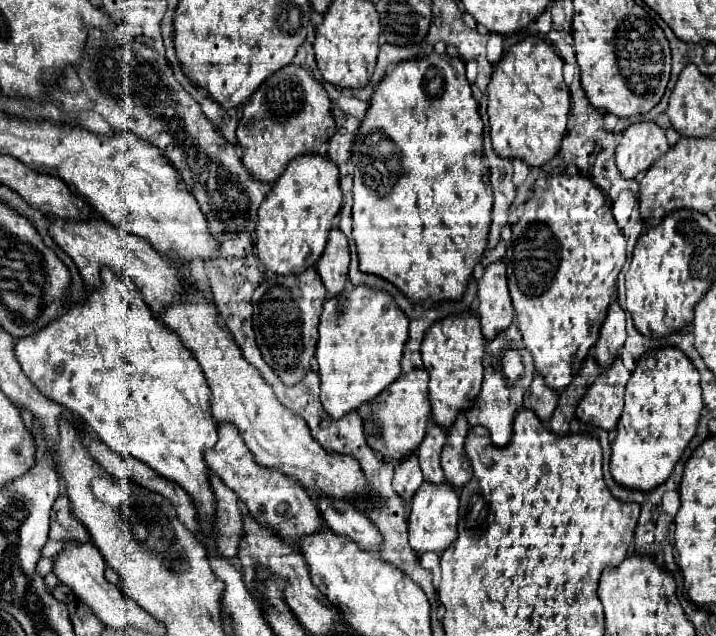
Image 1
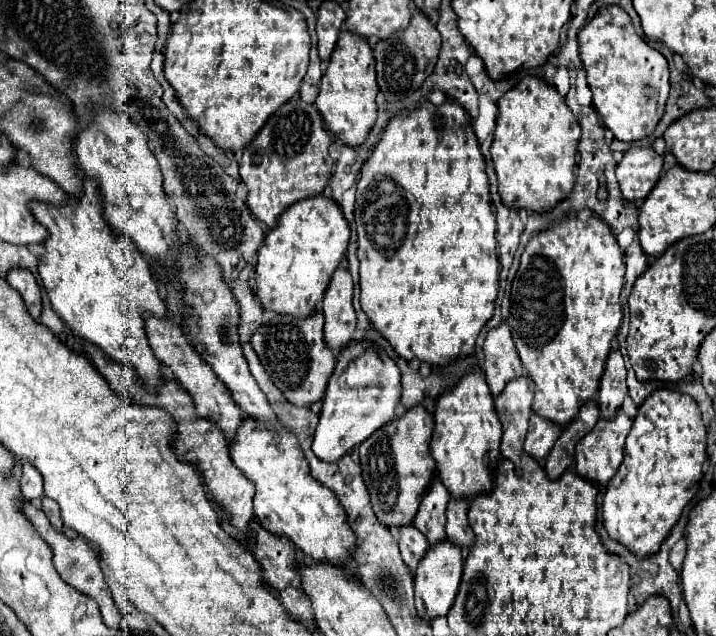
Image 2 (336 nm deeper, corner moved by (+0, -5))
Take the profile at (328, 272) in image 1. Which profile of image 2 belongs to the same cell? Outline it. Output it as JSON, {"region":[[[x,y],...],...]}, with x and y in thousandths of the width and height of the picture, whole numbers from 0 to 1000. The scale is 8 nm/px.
{"region":[[[475,417],[472,426],[466,426],[466,439],[461,439],[461,451],[455,454],[455,464],[450,470],[450,489],[455,498],[453,536],[466,552],[494,536],[497,492],[492,483],[492,458],[492,432],[486,420]]]}

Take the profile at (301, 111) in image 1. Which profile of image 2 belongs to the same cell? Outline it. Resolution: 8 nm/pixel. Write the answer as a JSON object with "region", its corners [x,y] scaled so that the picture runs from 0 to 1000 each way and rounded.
{"region":[[[411,149],[402,162],[397,162],[360,212],[349,222],[349,228],[338,237],[335,278],[346,294],[346,325],[358,344],[369,354],[383,357],[388,338],[408,319],[444,307],[455,294],[466,253],[461,247],[461,212],[453,200],[450,181],[436,162]]]}

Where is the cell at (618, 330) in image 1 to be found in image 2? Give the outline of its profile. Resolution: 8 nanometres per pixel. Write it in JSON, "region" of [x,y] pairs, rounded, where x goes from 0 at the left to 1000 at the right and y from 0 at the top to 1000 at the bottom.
{"region":[[[855,549],[846,564],[846,583],[838,596],[835,612],[835,643],[841,659],[860,653],[860,643],[869,637],[874,621],[874,577],[863,549]]]}

